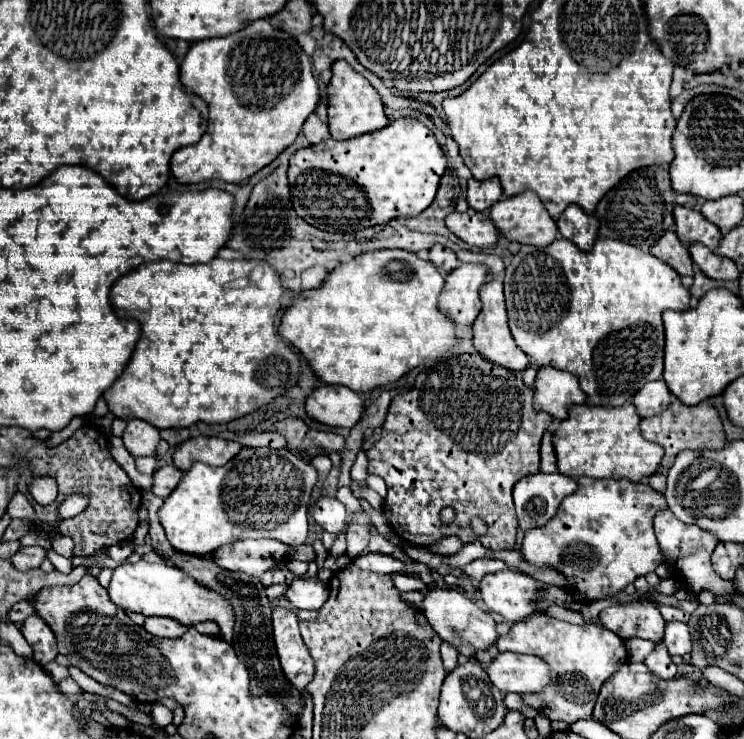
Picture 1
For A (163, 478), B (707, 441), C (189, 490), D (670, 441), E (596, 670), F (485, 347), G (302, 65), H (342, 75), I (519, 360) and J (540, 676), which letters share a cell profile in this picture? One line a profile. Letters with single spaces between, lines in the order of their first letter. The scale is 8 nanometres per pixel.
A
B D
C
E
F I
G
H
J

